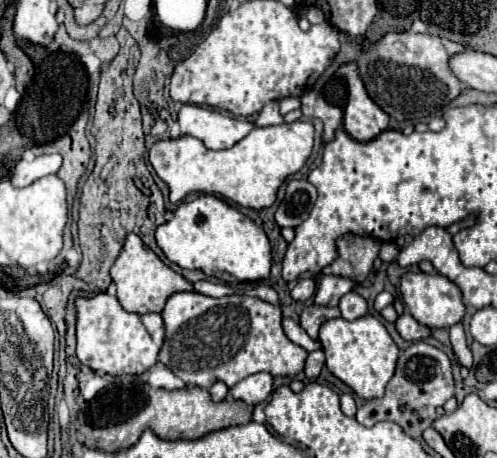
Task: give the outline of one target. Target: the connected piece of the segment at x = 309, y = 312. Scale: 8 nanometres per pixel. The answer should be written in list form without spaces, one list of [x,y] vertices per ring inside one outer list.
[[[309,305],[301,311],[301,327],[307,331],[307,335],[311,339],[319,339],[317,333],[319,333],[319,327],[323,321],[329,321],[329,319],[335,319],[339,317],[339,307],[319,307],[319,305]]]

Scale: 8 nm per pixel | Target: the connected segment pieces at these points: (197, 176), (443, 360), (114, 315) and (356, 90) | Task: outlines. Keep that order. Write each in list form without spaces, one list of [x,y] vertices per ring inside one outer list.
[[[307,121],[283,123],[275,127],[255,127],[247,137],[229,149],[211,151],[199,139],[181,135],[177,139],[161,139],[149,149],[149,163],[167,183],[171,203],[183,201],[191,193],[219,195],[231,203],[251,209],[271,207],[279,185],[297,173],[313,147],[313,125]]]
[[[415,341],[411,347],[401,351],[397,359],[397,369],[393,379],[387,383],[387,391],[383,397],[367,401],[357,411],[357,421],[361,425],[375,425],[379,421],[395,421],[399,423],[411,437],[421,439],[421,433],[431,427],[431,423],[437,419],[437,407],[443,407],[449,397],[455,393],[455,383],[451,375],[451,361],[449,357],[425,343]]]
[[[109,291],[77,297],[77,359],[107,375],[141,375],[159,361],[159,349],[165,339],[165,327],[159,313],[129,313]]]
[[[351,61],[339,65],[335,75],[345,79],[349,89],[349,99],[343,117],[345,131],[357,141],[375,139],[381,131],[389,127],[389,115],[385,115],[385,111],[381,111],[381,107],[377,107],[377,103],[373,103],[373,99],[365,91],[365,83],[361,83],[357,63]]]

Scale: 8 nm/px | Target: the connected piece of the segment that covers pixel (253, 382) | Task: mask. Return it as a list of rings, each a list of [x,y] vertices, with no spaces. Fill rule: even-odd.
[[[255,373],[239,381],[229,389],[229,397],[241,399],[249,405],[257,405],[265,401],[273,391],[273,377],[269,373]]]

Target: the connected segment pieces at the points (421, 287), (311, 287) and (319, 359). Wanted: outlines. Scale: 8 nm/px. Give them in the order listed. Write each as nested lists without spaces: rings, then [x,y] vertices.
[[[407,273],[401,277],[401,297],[407,303],[409,313],[429,329],[449,329],[455,323],[461,323],[461,319],[467,313],[467,307],[461,299],[461,289],[451,279],[445,279],[443,275],[425,275],[425,273]]]
[[[303,277],[297,281],[297,285],[291,289],[291,297],[295,301],[309,301],[315,295],[315,281],[311,277]]]
[[[315,349],[313,353],[309,353],[307,357],[307,363],[305,363],[305,377],[307,379],[317,379],[321,369],[325,365],[325,353],[323,349]]]

